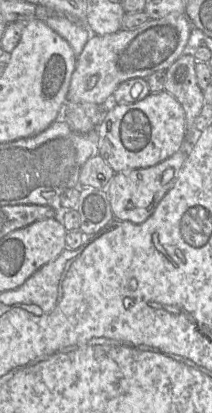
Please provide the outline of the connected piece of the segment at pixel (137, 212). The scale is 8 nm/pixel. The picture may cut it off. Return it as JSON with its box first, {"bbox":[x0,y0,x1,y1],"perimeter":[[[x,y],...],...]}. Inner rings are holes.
{"bbox":[106,149,188,224],"perimeter":[[[180,149],[171,157],[154,166],[115,173],[106,187],[115,219],[134,224],[141,224],[146,221],[166,193],[175,185],[187,154],[188,151]]]}

